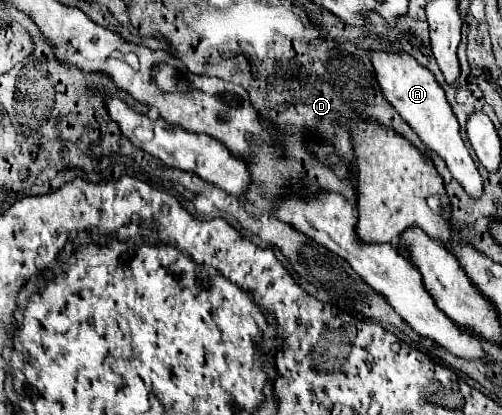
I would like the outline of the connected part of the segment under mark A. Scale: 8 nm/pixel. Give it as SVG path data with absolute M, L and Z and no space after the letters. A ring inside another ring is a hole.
M369 51L371 65L375 71L377 85L383 93L383 97L395 107L395 111L413 127L413 131L421 137L421 141L439 153L443 161L447 163L451 175L463 185L463 189L471 197L481 197L483 183L481 175L469 155L469 149L465 147L461 135L459 135L459 123L457 117L451 111L451 105L445 99L445 91L435 81L435 75L419 65L409 53L387 53L387 51Z

